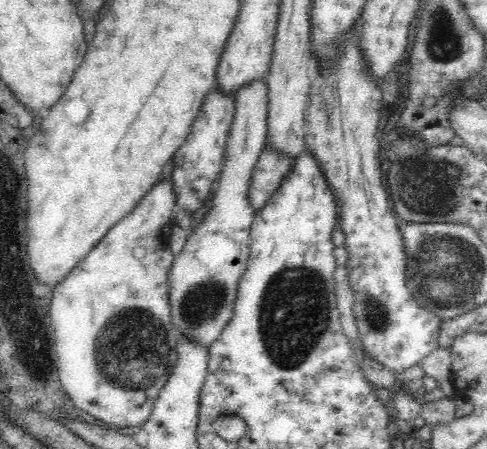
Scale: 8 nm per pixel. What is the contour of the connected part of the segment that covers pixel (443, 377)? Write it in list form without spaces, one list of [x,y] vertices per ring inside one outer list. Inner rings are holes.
[[[439,346],[428,354],[419,365],[425,370],[426,376],[435,378],[436,384],[442,389],[446,397],[454,398],[451,364],[451,347],[442,348]]]

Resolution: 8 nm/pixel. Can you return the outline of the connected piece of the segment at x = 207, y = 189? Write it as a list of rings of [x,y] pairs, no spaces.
[[[212,89],[206,95],[200,112],[191,124],[184,144],[172,155],[173,170],[171,173],[172,189],[176,199],[176,210],[193,214],[201,209],[212,194],[226,150],[226,141],[235,115],[235,96]]]

